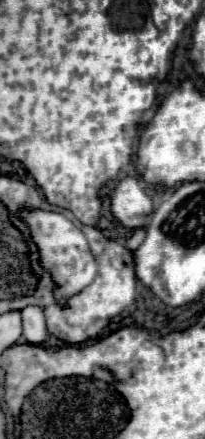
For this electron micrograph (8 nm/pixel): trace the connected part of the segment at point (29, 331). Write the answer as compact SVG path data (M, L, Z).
M25 307L21 311L23 315L23 337L27 343L41 345L47 337L47 325L45 325L45 315L39 307Z

